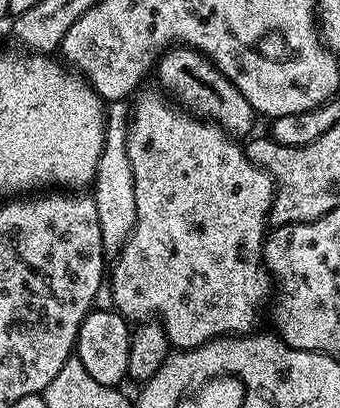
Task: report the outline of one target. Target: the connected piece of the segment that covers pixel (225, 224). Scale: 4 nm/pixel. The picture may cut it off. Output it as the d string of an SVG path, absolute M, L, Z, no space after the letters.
M145 90L134 99L133 109L130 111L130 126L127 127L125 133L128 164L131 168L132 184L134 186L135 219L131 227L131 233L126 236L122 243L124 244L123 251L120 252L119 259L115 262L115 271L112 274L110 271L109 274L111 298L115 301L113 303L114 309L131 324L142 324L156 318L158 324L163 327L167 334L168 343L179 350L192 350L198 346L203 346L207 342L212 342L214 338L250 335L254 331L251 329L255 326L255 317L258 316L263 301L267 297L268 301L273 294L273 279L263 261L263 243L269 230L271 202L275 198L275 181L262 166L256 166L247 157L244 147L242 145L238 146L235 143L238 141L228 134L223 127L196 118L186 109L172 104L162 93L159 93L159 95L154 94L151 90Z

